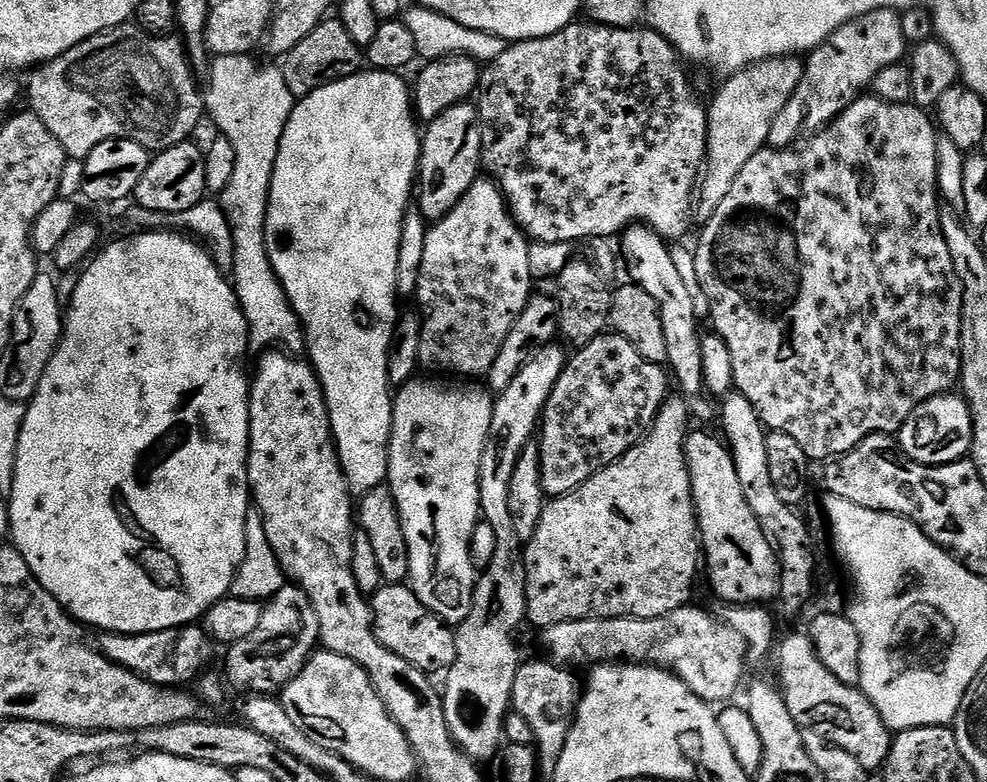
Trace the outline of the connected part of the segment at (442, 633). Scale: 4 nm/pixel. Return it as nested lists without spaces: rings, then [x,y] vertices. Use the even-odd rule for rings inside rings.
[[[403,583],[388,584],[381,587],[371,597],[372,618],[370,625],[373,636],[386,650],[402,658],[409,669],[417,668],[420,672],[443,673],[454,662],[456,653],[456,633],[451,627],[443,627],[425,615],[422,608],[404,600],[413,599],[412,591]]]

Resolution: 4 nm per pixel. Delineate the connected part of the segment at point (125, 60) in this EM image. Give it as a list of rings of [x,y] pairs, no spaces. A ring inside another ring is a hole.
[[[115,31],[104,32],[100,36],[95,36],[86,42],[82,42],[78,46],[74,46],[74,50],[66,50],[66,54],[62,54],[58,58],[48,61],[47,64],[37,67],[31,73],[31,76],[33,75],[32,81],[26,84],[26,100],[28,96],[28,104],[32,107],[30,109],[31,115],[39,121],[41,127],[49,135],[58,141],[62,146],[65,157],[69,161],[76,160],[76,162],[82,162],[90,154],[90,150],[94,150],[94,146],[98,146],[104,142],[110,142],[111,140],[129,140],[138,146],[142,146],[150,154],[166,152],[174,146],[185,143],[191,137],[188,135],[195,130],[196,123],[199,122],[200,118],[202,120],[202,117],[205,115],[201,89],[199,87],[196,89],[196,84],[192,81],[192,74],[188,70],[187,64],[189,61],[186,59],[185,53],[182,51],[179,43],[176,45],[172,41],[172,38],[148,38],[143,41],[145,43],[144,48],[139,48],[138,45],[131,44],[128,40],[120,41],[116,35],[117,33]]]

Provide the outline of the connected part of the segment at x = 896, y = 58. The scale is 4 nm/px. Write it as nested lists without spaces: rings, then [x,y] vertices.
[[[881,10],[873,12],[871,16],[852,20],[848,24],[843,24],[838,30],[834,30],[834,34],[830,34],[830,38],[826,38],[826,42],[822,46],[807,53],[802,80],[798,82],[790,102],[786,102],[786,106],[782,106],[782,114],[778,114],[778,118],[774,118],[774,126],[770,126],[768,144],[771,147],[777,150],[790,148],[801,138],[821,131],[840,117],[854,101],[861,99],[863,92],[860,91],[863,88],[865,91],[871,85],[872,79],[878,74],[882,74],[882,70],[901,63],[905,59],[904,28],[895,19],[899,20],[895,15]]]

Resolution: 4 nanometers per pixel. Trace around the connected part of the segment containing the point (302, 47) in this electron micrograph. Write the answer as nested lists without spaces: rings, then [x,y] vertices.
[[[328,18],[324,23],[310,30],[294,50],[283,57],[282,69],[289,92],[295,98],[309,96],[314,90],[318,90],[327,84],[333,84],[335,80],[345,80],[357,75],[362,68],[362,52],[356,47],[352,39],[346,34],[339,19]]]

